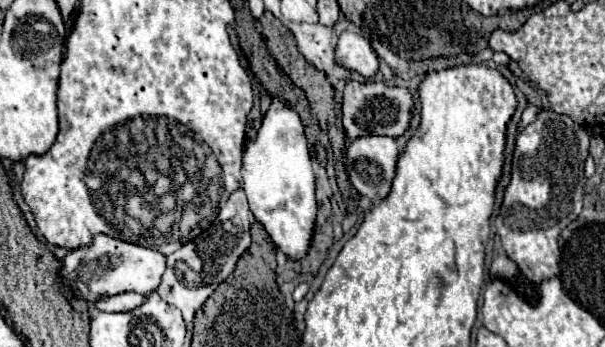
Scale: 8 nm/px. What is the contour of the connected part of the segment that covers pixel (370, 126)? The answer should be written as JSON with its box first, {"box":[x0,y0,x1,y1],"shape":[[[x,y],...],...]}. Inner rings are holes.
{"box":[341,81,413,141],"shape":[[[345,81],[343,87],[343,105],[341,105],[341,123],[345,137],[353,141],[355,137],[383,135],[383,137],[401,137],[409,129],[413,109],[413,95],[405,87],[389,85],[385,81]]]}

